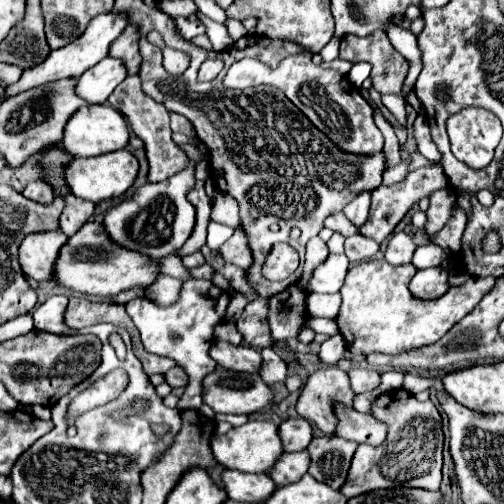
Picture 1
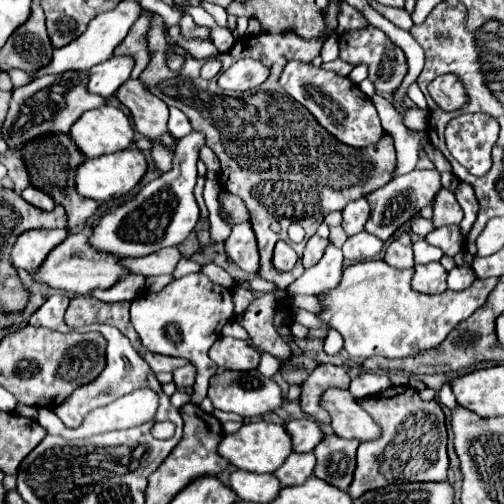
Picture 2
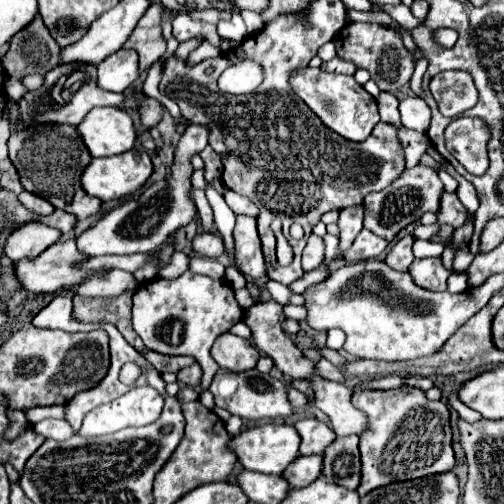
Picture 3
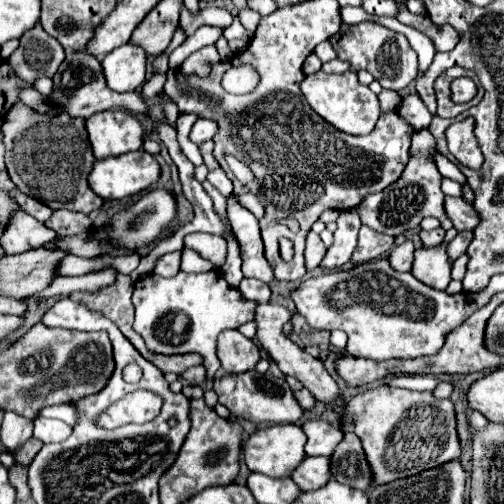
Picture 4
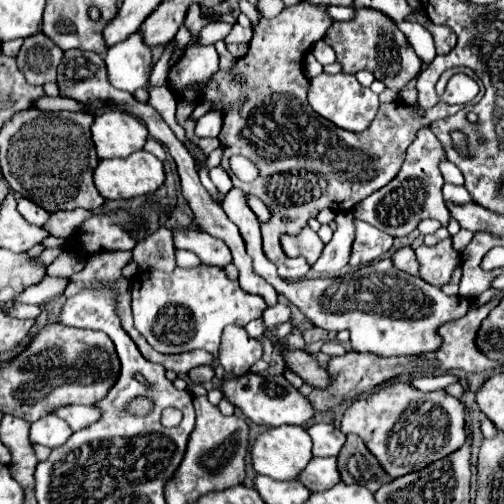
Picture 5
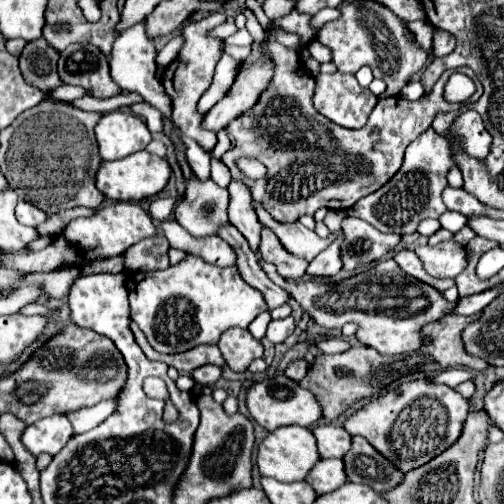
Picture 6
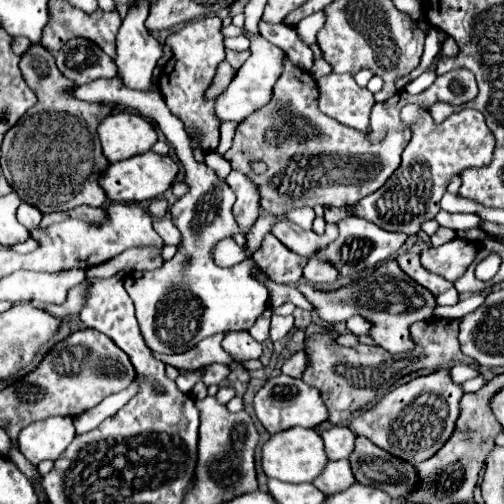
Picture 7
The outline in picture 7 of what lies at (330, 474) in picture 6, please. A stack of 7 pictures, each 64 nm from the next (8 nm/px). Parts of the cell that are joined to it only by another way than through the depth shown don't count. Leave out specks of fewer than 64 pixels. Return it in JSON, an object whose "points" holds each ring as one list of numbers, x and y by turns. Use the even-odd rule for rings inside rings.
{"points":[[336,460,336,462,328,462,326,470,312,484,318,490,326,492,326,496,332,496,336,492,342,492,344,488,350,488,354,482,356,480,352,476,352,468,348,460]]}

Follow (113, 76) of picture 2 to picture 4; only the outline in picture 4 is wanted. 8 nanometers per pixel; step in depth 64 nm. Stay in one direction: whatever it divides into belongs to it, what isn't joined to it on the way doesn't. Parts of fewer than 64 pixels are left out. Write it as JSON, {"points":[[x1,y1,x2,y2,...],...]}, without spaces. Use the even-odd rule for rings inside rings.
{"points":[[124,44,102,60,106,84,116,92,134,92,146,78,146,52,140,46]]}

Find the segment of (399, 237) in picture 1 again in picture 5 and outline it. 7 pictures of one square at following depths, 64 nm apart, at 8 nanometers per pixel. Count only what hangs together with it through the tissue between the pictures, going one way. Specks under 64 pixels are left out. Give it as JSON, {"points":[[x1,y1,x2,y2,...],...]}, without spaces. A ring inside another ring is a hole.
{"points":[[408,246,400,248,400,250,392,256,392,262,394,262,394,266,396,266,398,270,408,272,408,274,412,274,412,276,418,276,418,260,416,260,416,255,412,248,408,248]]}

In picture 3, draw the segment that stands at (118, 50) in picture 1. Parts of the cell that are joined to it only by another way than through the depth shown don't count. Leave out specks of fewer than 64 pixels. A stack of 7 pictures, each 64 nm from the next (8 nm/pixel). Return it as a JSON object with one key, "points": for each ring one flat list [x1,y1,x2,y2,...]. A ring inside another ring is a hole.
{"points":[[152,4,124,44,124,48,140,54,140,72,148,70,150,64,166,52,166,38,162,36,162,18,166,16,170,16,170,10,166,10,164,4]]}

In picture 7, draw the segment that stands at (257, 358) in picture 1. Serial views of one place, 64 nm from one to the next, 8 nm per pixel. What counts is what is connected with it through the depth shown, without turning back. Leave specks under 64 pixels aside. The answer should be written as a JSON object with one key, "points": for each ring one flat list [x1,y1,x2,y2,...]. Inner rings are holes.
{"points":[[228,332,224,338,224,350,234,356,236,362,260,358,262,344,256,342,248,332]]}

